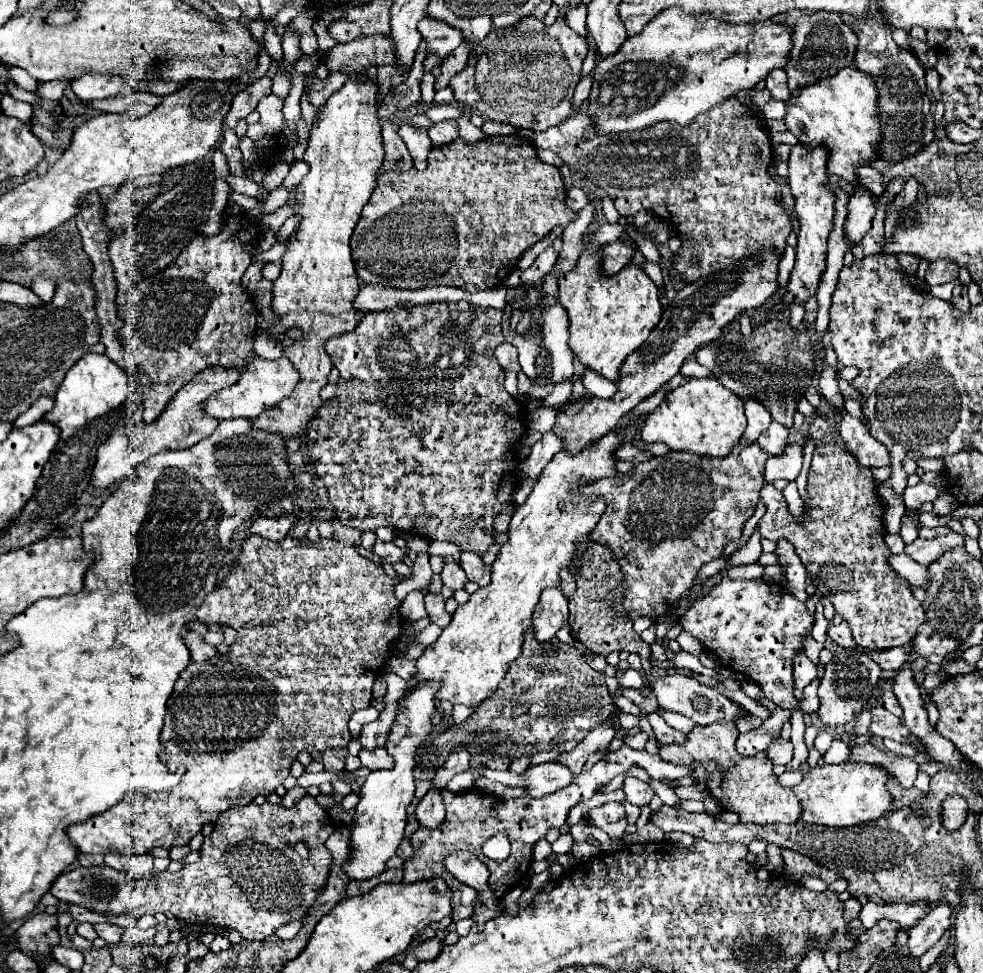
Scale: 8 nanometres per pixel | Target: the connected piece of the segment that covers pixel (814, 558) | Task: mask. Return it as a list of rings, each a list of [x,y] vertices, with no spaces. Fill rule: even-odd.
[[[818,445],[812,457],[812,469],[808,473],[808,493],[812,497],[808,519],[792,519],[782,493],[774,485],[766,483],[760,493],[766,513],[758,523],[758,531],[764,539],[778,541],[780,537],[784,537],[794,543],[796,555],[802,559],[814,585],[832,601],[836,613],[840,613],[844,621],[848,621],[856,645],[868,649],[892,649],[912,641],[918,627],[924,623],[924,609],[916,601],[910,583],[898,577],[888,565],[890,551],[884,545],[884,509],[878,501],[874,487],[876,485],[870,469],[860,465],[856,457],[852,457],[852,453],[848,453],[840,445]]]

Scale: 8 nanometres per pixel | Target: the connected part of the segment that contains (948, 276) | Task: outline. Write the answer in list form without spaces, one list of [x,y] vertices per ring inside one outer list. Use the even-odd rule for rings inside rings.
[[[948,259],[930,263],[930,267],[926,271],[926,283],[928,285],[944,285],[944,283],[950,283],[956,279],[958,279],[958,265],[954,261],[948,261]]]

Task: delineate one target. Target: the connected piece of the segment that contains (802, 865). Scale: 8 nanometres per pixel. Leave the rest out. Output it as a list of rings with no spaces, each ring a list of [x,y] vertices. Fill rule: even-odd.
[[[784,849],[782,851],[784,857],[784,875],[788,875],[790,879],[800,879],[800,875],[816,875],[822,881],[826,881],[828,885],[836,881],[836,873],[832,873],[830,869],[824,869],[822,865],[816,865],[816,861],[810,861],[810,857],[804,857],[802,853],[794,853],[792,849]]]

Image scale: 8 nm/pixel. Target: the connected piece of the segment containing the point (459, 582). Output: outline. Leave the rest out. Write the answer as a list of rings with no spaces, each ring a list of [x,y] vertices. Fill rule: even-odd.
[[[446,559],[446,565],[444,565],[444,571],[440,577],[448,589],[462,589],[468,583],[468,577],[462,571],[462,567],[458,563],[454,563],[452,559]]]

